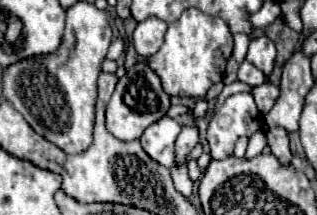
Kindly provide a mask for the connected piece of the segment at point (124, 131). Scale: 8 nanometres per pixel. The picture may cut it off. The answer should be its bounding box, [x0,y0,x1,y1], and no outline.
[107,64,171,142]

